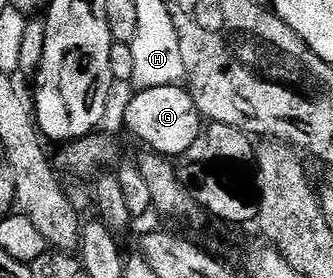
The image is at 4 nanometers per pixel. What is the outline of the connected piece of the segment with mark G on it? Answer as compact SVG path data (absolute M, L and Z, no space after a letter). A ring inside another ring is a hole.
M183 84L150 87L132 93L124 109L128 129L151 152L162 157L177 159L195 147L202 137L202 118L191 93ZM201 125L201 129L200 129Z

